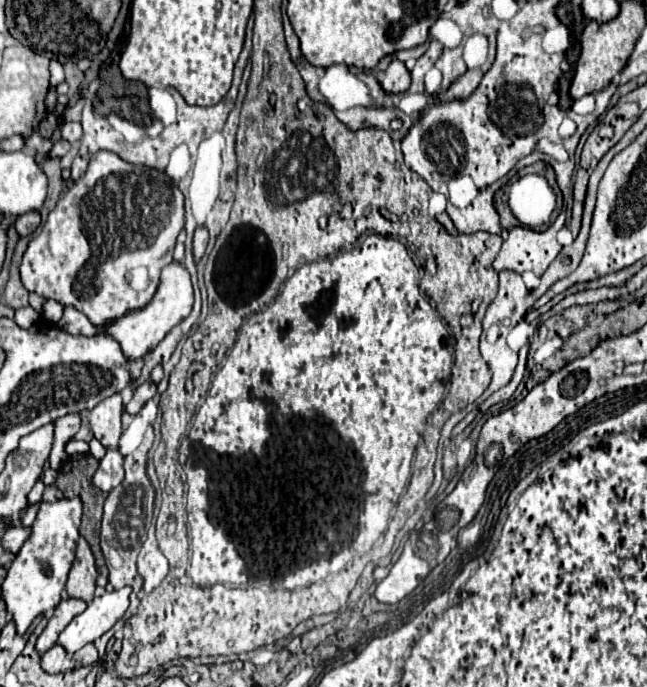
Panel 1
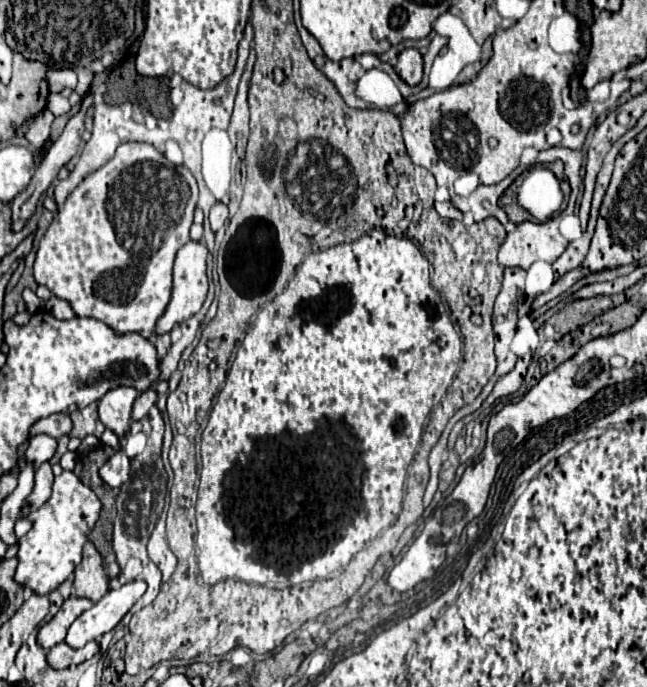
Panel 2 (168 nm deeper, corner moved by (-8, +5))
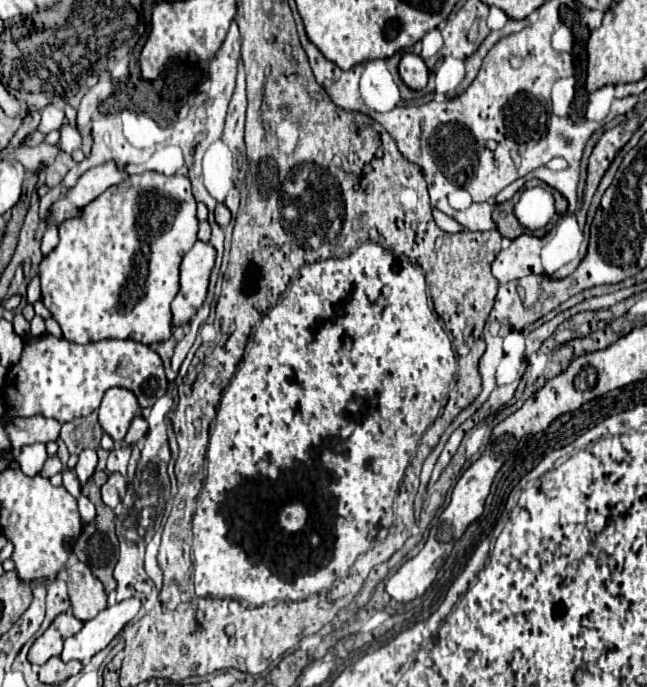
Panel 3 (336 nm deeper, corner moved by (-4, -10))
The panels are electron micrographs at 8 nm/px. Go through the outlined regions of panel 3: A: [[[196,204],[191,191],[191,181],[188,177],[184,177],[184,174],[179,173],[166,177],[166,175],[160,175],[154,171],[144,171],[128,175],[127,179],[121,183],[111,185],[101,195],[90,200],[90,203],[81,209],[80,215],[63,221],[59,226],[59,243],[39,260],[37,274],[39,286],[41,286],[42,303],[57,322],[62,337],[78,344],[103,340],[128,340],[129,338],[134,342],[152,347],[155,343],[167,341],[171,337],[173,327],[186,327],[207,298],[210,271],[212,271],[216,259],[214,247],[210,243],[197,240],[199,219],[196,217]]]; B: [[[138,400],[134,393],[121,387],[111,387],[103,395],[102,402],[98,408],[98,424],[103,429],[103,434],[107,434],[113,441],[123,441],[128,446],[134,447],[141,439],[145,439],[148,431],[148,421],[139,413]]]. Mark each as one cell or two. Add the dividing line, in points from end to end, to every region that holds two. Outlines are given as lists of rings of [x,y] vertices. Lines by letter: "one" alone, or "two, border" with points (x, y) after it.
A: two, border (196, 239), (181, 258), (178, 267), (178, 288), (170, 303), (170, 323), (173, 326)
B: two, border (138, 413), (131, 419), (123, 440)

